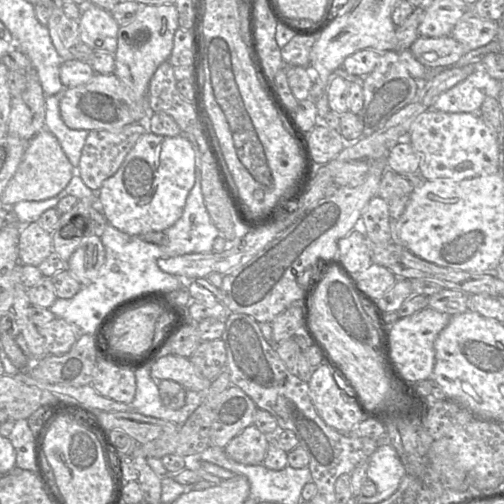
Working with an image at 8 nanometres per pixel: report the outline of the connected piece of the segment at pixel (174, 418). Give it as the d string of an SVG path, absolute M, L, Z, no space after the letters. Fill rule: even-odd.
M152 362L135 370L136 394L132 402L134 411L145 416L151 416L177 425L182 425L201 405L203 393L186 390L186 401L180 409L166 407L160 397L158 382L151 376Z

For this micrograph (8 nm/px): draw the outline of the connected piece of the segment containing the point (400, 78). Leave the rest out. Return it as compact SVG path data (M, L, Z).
M381 52L380 61L363 81L364 104L357 114L362 125L363 136L368 136L382 128L390 117L408 105L415 98L419 81L416 80L401 62L399 52Z

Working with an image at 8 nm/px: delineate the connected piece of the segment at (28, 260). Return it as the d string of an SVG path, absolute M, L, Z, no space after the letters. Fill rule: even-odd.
M37 223L21 227L18 241L18 259L23 265L38 267L53 252L51 233Z

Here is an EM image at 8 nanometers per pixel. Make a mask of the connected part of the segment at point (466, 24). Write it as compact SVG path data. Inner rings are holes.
M468 12L455 25L451 36L471 51L495 40L497 33L497 21L482 19Z

